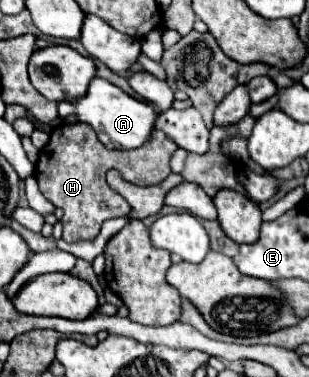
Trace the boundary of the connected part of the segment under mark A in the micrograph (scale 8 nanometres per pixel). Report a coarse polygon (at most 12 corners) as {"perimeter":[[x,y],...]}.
{"perimeter":[[103,78],[59,120],[75,114],[115,150],[151,138],[157,112]]}

